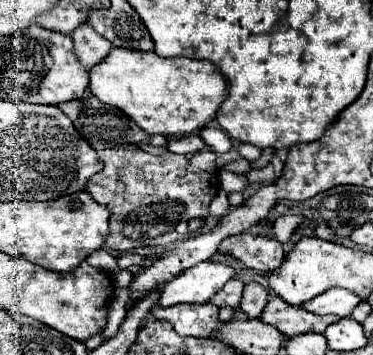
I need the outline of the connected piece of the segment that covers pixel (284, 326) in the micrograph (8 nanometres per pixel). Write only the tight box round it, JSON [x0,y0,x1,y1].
[260,297,336,337]

